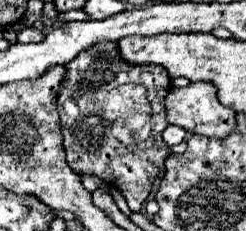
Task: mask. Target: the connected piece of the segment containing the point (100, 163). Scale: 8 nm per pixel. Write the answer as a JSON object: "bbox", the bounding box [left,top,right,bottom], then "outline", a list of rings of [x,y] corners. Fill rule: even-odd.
{"bbox":[58,43,172,213],"outline":[[[116,43],[94,45],[90,51],[82,51],[72,63],[66,65],[66,83],[58,93],[58,113],[64,135],[66,161],[72,171],[80,175],[96,175],[104,183],[114,187],[118,185],[118,191],[128,199],[128,207],[138,213],[146,203],[156,177],[164,171],[164,161],[172,155],[170,147],[162,139],[162,133],[168,127],[166,109],[162,103],[172,87],[170,77],[164,71],[152,71],[150,81],[144,85],[144,67],[126,65],[114,45]],[[160,73],[166,75],[166,81],[160,79]]]}

